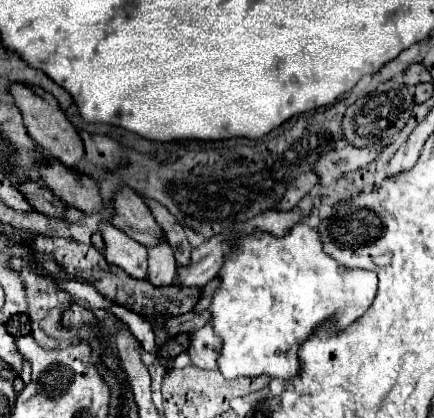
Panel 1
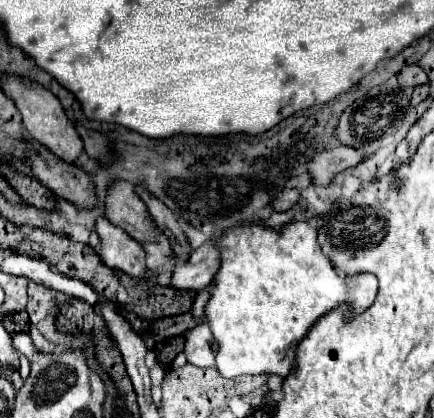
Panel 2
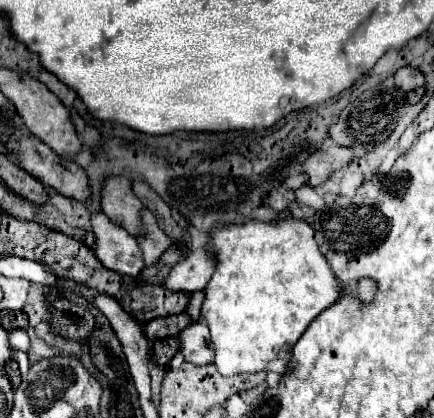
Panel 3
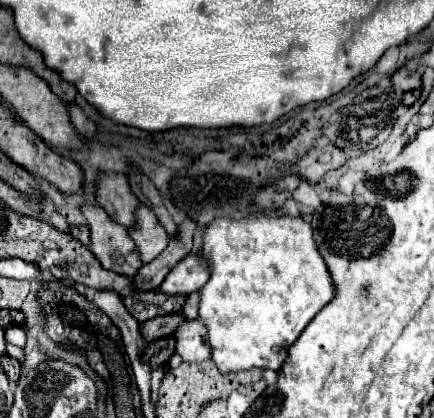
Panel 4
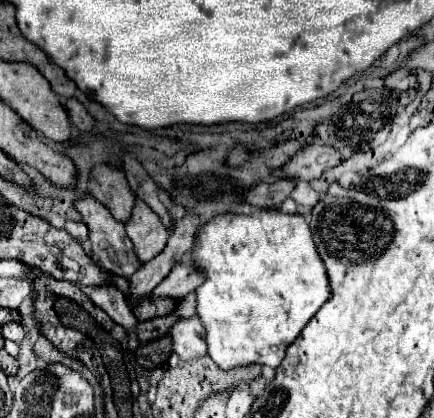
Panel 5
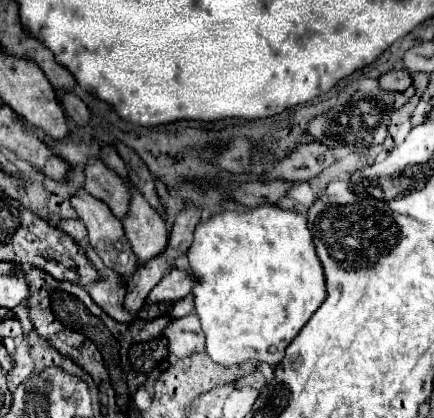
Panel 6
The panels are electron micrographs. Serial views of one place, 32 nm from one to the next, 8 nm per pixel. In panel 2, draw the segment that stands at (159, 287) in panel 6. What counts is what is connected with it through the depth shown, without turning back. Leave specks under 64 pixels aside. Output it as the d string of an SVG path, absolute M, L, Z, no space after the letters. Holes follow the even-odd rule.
M210 240L204 246L190 252L190 258L186 262L176 262L170 288L176 290L202 290L212 282L212 276L218 270L218 254L216 242Z

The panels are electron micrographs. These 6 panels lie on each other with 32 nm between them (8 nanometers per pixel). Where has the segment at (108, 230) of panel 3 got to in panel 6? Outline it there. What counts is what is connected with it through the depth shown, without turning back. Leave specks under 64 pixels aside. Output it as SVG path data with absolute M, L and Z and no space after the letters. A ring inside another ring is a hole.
M84 188L78 190L78 192L70 198L70 204L72 204L72 208L78 212L80 220L86 224L88 242L92 244L92 248L96 248L98 256L102 258L102 262L104 262L108 268L112 268L112 270L116 270L116 272L120 272L120 274L130 274L130 272L134 272L136 266L138 266L138 260L136 260L134 252L130 250L128 240L124 238L122 222L112 214L112 210L108 208L108 204L104 204L102 200L90 196Z

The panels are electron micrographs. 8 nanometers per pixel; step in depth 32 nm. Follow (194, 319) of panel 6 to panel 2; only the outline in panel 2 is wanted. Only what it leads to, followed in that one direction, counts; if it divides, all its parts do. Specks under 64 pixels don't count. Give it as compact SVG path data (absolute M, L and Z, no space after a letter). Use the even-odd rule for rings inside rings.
M202 322L190 330L184 332L184 354L190 364L196 364L200 368L214 366L216 356L216 344L212 340L212 332L208 328L208 322Z

